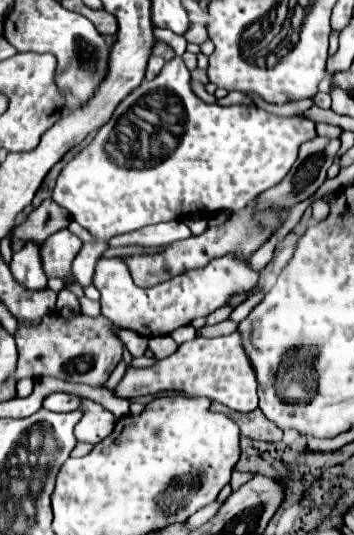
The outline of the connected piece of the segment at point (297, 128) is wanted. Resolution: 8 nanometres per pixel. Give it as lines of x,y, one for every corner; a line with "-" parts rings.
153,26
153,34
175,50
175,58
161,68
155,80
139,84
117,106
109,122
99,128
93,142
63,166
53,190
53,200
61,208
69,210
69,214
93,236
93,242
85,244
73,262
73,274
81,286
91,284
93,266
97,258
109,248
107,242
113,236
151,224
177,220
193,212
211,214
221,210
243,210
263,190
281,182
291,170
299,146
317,136
315,122
305,116
283,118
245,104
205,104
193,94
189,86
189,70
181,62
187,40
171,30
156,26

